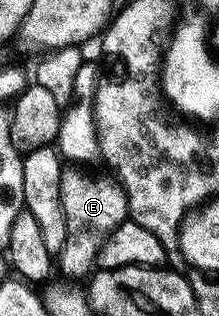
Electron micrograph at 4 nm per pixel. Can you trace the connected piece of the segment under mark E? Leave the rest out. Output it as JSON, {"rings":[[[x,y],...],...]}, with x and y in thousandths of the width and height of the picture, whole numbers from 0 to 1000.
{"rings":[[[288,528],[274,563],[274,639],[292,665],[301,750],[292,778],[256,804],[256,835],[283,845],[311,880],[406,877],[434,845],[457,778],[502,731],[584,690],[575,604],[557,598],[557,579],[502,551],[388,557],[356,532],[370,528]]]}

